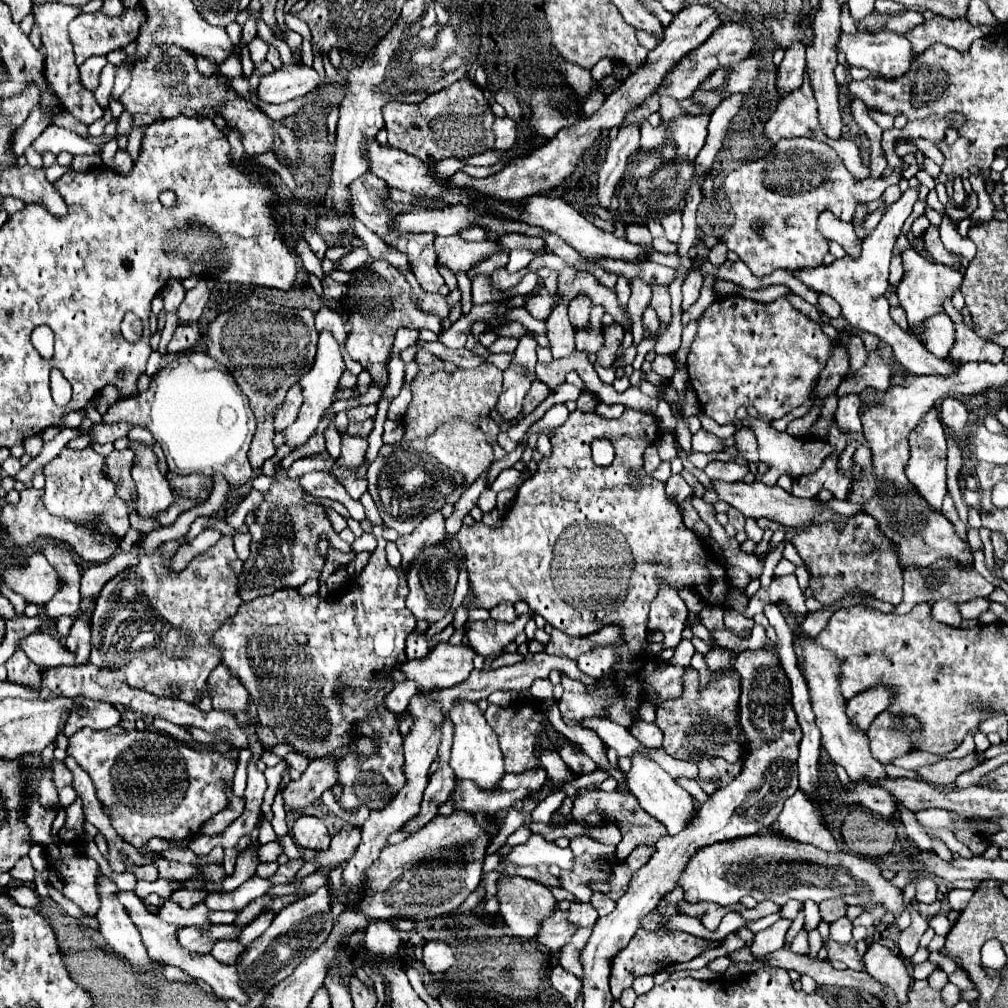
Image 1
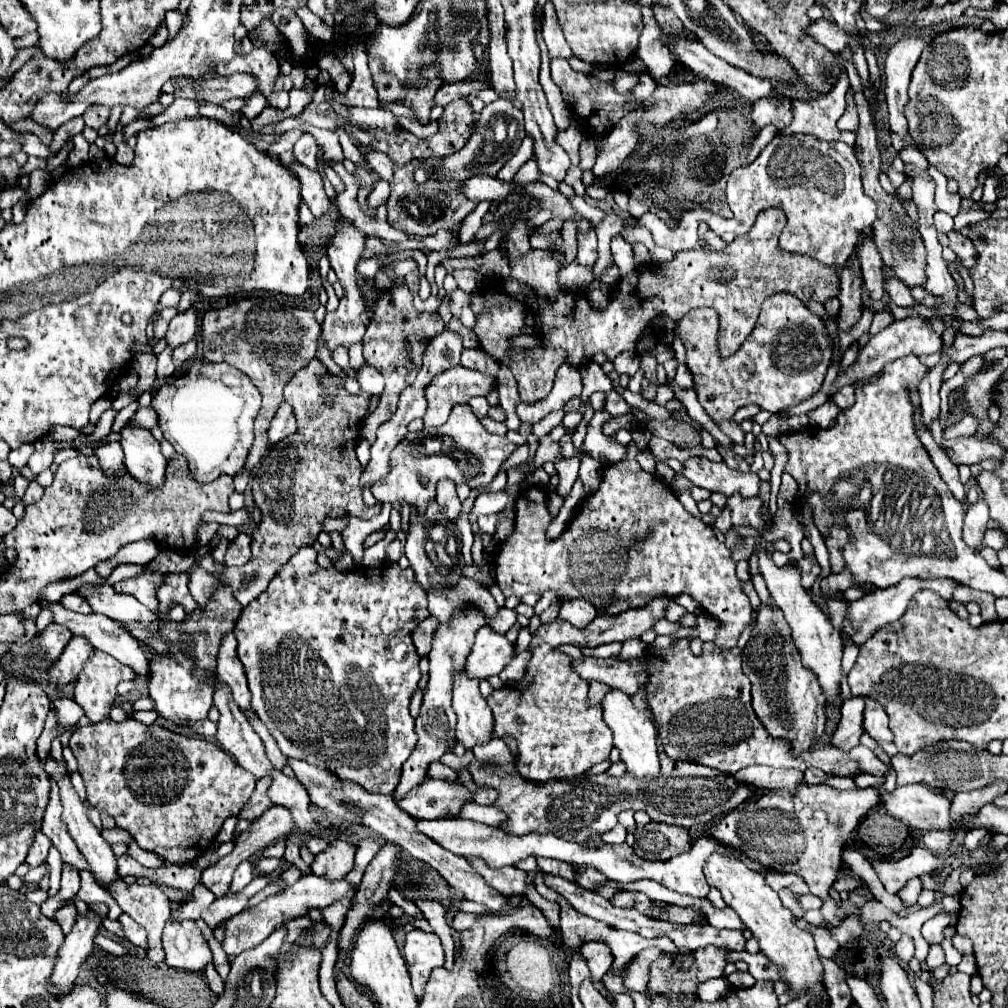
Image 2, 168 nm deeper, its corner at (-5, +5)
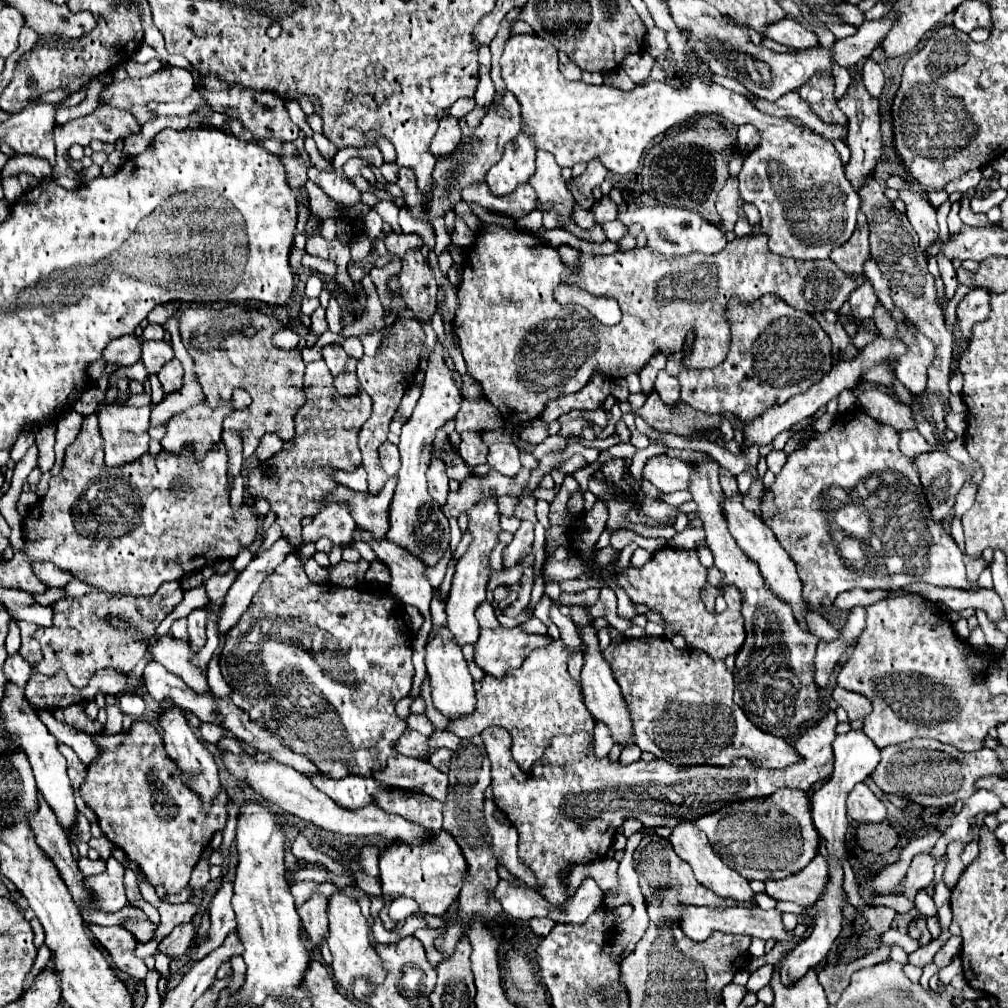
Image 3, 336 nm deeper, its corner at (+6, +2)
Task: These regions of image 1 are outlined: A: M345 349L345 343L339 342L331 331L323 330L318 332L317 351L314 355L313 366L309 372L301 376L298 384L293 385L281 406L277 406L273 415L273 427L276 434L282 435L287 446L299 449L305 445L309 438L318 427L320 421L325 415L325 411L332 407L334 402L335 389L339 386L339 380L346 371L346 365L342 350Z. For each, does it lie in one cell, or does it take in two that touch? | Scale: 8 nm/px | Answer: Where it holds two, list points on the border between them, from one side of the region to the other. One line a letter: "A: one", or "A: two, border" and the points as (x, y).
A: two, border (298, 383), (301, 391), (301, 404), (297, 416), (289, 426), (279, 433)

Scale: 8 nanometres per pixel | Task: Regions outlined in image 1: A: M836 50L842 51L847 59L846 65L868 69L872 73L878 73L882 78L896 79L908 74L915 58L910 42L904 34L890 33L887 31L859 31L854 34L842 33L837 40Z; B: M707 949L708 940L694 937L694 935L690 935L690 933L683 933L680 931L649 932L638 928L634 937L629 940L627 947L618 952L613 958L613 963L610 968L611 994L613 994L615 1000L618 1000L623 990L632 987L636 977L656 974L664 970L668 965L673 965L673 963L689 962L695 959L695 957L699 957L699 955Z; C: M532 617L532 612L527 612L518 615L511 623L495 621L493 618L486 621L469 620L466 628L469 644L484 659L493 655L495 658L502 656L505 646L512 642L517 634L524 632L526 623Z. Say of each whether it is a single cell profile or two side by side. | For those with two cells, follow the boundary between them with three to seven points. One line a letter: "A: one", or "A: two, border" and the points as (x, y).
A: one
B: one
C: one

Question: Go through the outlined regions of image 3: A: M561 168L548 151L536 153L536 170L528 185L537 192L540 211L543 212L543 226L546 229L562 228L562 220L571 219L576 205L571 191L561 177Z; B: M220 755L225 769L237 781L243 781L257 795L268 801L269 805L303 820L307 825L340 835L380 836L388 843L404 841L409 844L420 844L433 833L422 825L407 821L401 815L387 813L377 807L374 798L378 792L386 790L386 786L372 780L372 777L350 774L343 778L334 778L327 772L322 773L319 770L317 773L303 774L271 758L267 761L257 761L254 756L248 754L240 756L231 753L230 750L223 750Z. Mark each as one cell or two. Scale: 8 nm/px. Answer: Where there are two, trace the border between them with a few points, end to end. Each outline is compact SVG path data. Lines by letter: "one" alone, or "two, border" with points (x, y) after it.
A: one
B: two, border (304, 774), (317, 788), (338, 804), (347, 808), (355, 809), (366, 804), (375, 804)

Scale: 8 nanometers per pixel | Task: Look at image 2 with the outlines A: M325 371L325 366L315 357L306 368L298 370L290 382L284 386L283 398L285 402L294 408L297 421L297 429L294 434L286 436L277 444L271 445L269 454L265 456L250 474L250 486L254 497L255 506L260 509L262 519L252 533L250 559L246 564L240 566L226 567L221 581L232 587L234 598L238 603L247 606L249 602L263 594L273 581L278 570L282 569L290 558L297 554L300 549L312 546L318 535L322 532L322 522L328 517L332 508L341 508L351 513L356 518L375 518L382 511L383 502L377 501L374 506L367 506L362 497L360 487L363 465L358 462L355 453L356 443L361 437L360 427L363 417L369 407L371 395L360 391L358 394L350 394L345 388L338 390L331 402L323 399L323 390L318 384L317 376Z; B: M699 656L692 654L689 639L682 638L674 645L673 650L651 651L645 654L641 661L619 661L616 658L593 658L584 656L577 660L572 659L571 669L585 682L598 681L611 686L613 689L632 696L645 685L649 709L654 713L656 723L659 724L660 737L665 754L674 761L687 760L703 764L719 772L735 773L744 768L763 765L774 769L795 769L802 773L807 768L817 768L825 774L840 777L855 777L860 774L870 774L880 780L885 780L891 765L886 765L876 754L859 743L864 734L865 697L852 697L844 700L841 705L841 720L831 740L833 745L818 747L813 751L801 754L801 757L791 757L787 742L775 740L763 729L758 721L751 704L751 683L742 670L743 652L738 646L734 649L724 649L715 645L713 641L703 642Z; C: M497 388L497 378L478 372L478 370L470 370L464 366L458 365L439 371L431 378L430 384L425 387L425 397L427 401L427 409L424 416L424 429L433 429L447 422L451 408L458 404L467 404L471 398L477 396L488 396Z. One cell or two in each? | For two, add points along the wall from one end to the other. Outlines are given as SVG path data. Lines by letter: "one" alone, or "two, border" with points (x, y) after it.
A: one
B: two, border (859, 743), (846, 750), (833, 745)
C: one

